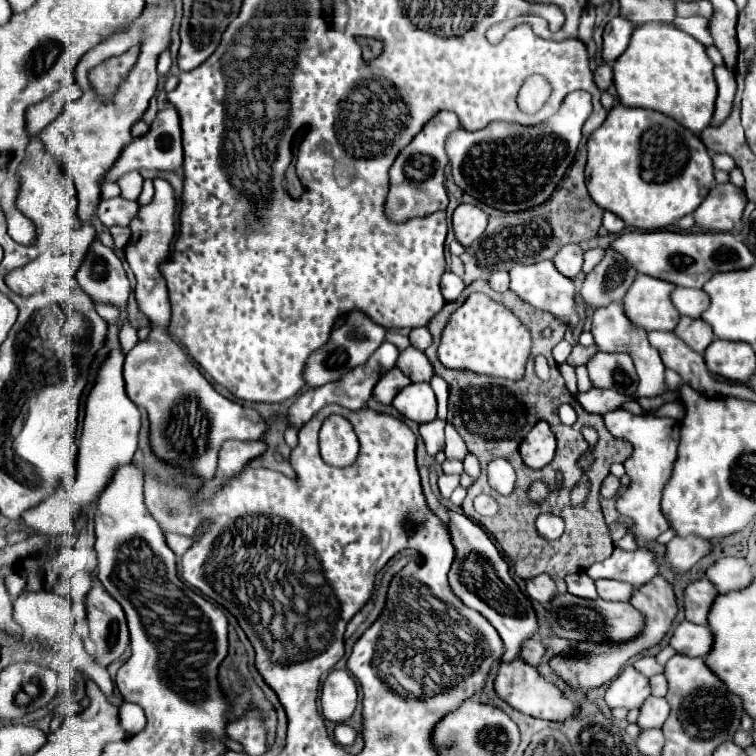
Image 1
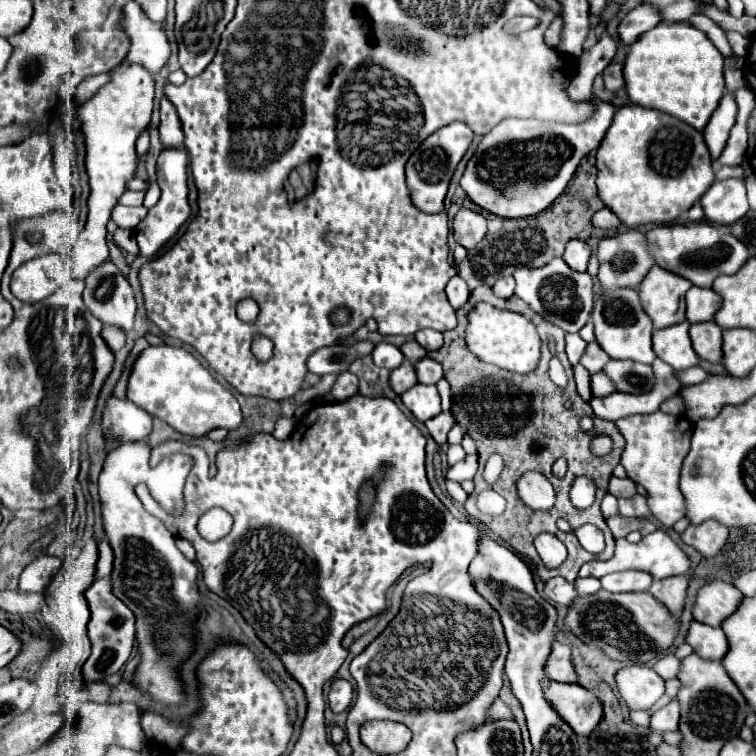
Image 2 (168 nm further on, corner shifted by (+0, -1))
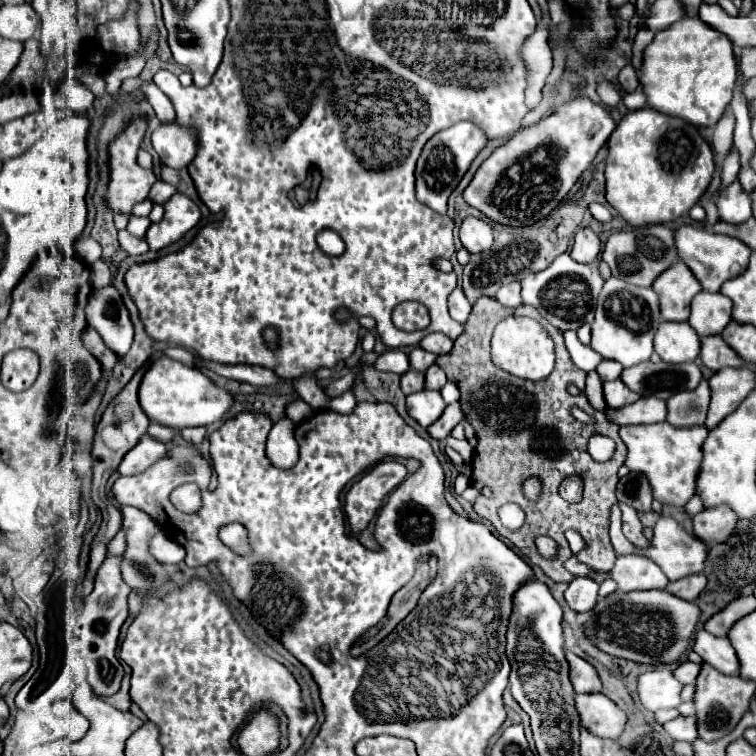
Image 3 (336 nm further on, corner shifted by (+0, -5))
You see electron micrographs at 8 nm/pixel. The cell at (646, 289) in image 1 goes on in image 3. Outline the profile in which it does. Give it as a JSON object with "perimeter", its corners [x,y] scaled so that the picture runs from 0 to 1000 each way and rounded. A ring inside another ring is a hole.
{"perimeter":[[[899,345],[878,358],[878,364],[865,372],[862,382],[873,393],[873,414],[881,425],[907,425],[918,390],[929,385],[913,353]]]}

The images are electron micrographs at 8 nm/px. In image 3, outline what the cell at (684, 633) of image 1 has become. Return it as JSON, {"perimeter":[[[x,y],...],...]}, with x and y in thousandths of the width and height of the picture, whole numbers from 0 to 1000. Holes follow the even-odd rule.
{"perimeter":[[[923,835],[921,845],[918,845],[918,856],[915,856],[931,877],[942,880],[944,885],[950,885],[958,893],[976,893],[976,869],[974,861],[968,856],[968,851],[958,843],[944,843],[937,835]]]}

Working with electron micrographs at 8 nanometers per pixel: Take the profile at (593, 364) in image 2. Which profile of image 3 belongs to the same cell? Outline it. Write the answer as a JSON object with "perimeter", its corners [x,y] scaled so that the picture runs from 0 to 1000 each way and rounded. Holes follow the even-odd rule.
{"perimeter":[[[796,478],[788,491],[796,499],[796,504],[812,504],[812,501],[820,501],[823,488],[825,485],[817,478]]]}

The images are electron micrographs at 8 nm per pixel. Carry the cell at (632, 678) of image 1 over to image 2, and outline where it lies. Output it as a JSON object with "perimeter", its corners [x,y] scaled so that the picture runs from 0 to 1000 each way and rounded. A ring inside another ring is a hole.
{"perimeter":[[[849,877],[820,885],[815,906],[833,938],[860,938],[878,919],[878,898]]]}

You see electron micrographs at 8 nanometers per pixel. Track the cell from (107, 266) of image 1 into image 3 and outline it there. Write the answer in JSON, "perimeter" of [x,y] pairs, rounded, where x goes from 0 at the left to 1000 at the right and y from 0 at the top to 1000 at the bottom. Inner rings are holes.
{"perimeter":[[[148,377],[122,388],[114,403],[114,422],[156,475],[169,467],[177,446],[177,433],[159,388]]]}

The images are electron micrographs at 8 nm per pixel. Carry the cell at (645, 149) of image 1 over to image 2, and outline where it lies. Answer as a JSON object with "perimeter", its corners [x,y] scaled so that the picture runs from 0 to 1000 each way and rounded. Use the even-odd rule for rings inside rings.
{"perimeter":[[[847,139],[815,144],[810,165],[788,200],[788,224],[794,263],[831,300],[894,292],[947,239],[929,176],[889,152]]]}

